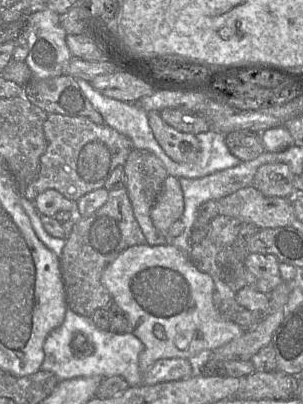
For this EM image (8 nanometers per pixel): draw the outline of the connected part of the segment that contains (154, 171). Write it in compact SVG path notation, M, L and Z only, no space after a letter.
M134 148L128 155L123 167L125 173L125 188L132 205L133 214L146 238L147 244L157 246L170 243L169 237L164 235L153 225L150 215L151 208L162 190L163 183L169 176L163 162L146 149Z

